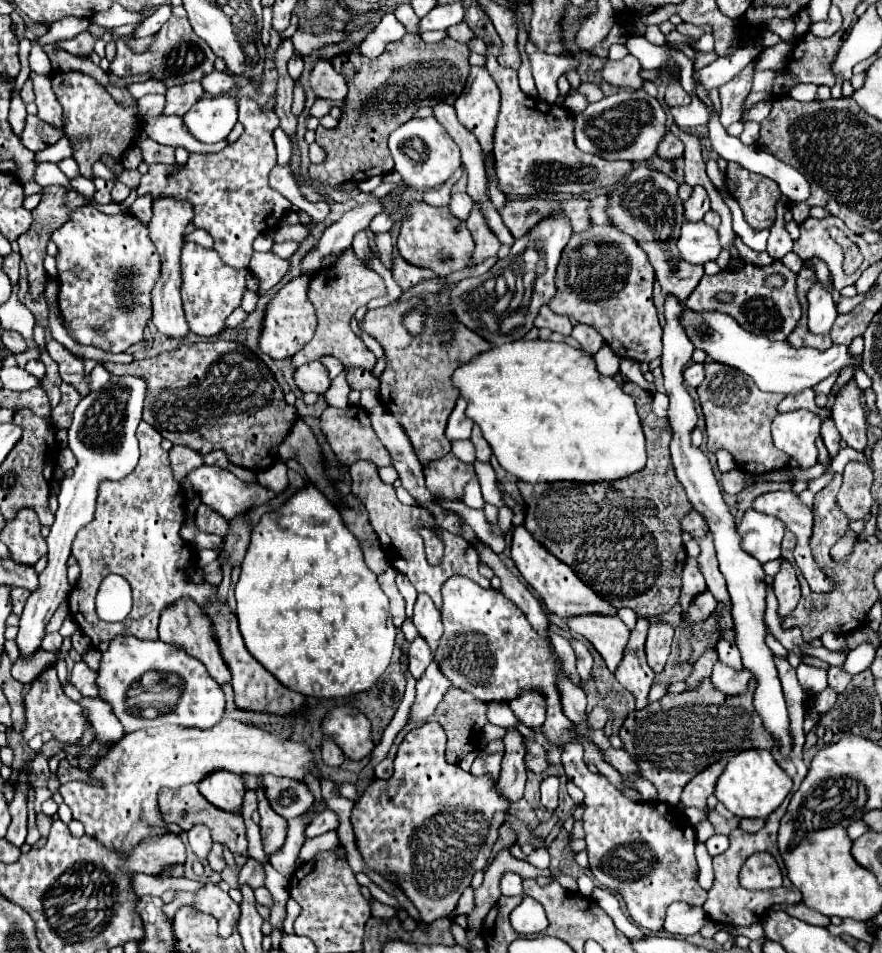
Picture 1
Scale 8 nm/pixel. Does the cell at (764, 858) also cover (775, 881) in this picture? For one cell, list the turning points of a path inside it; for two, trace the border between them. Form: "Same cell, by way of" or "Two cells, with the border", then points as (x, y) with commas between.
Same cell, by way of (777, 874)

